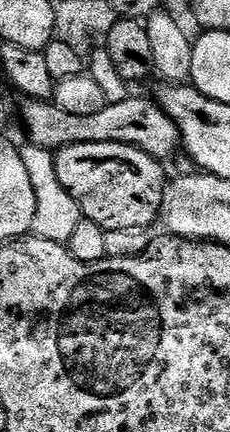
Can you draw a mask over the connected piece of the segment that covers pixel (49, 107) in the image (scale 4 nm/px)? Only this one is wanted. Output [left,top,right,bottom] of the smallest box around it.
[18,97,182,163]

